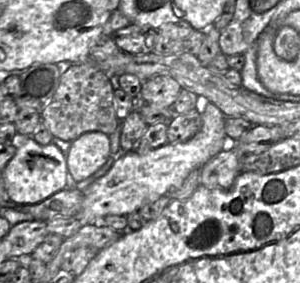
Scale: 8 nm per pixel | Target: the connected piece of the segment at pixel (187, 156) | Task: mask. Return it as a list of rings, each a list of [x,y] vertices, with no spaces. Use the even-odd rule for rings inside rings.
[[[204,96],[198,97],[195,108],[203,113],[202,125],[191,139],[181,143],[167,143],[147,152],[122,153],[111,169],[84,191],[84,201],[79,213],[84,224],[101,223],[108,215],[126,216],[138,211],[143,205],[170,194],[182,185],[193,170],[201,169],[226,148],[228,139],[224,114],[212,102],[206,101]]]

